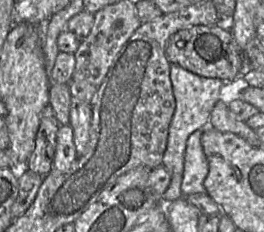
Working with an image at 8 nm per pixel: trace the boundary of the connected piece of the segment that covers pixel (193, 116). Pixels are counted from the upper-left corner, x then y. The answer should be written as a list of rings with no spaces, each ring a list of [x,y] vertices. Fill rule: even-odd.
[[[171,64],[170,80],[175,98],[175,111],[169,125],[166,149],[160,166],[166,168],[171,176],[167,190],[159,197],[160,202],[172,203],[181,198],[181,182],[184,170],[184,157],[189,136],[198,129],[207,128],[211,111],[220,100],[220,89],[224,81],[218,78],[198,76],[178,65]]]

